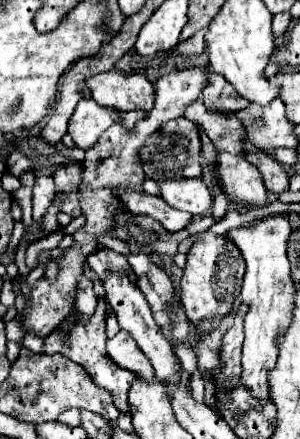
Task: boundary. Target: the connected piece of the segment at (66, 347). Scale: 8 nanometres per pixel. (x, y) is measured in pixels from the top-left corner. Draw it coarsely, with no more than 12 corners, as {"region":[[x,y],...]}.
{"region":[[105,303],[43,339],[43,353],[79,363],[131,413],[133,371],[107,359]]}

